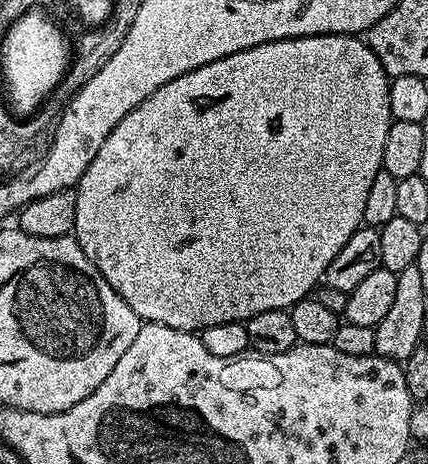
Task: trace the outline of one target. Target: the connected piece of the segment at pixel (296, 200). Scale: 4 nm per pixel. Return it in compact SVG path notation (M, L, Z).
M306 35L296 39L282 39L265 45L257 45L253 49L245 49L241 53L233 53L229 57L221 57L209 65L201 65L201 69L193 69L189 73L161 85L161 89L157 89L157 93L145 97L145 101L141 101L141 105L137 105L137 109L125 113L125 117L121 117L121 121L117 121L113 133L109 133L109 137L105 137L105 145L101 145L101 149L97 149L97 157L93 157L93 161L89 161L85 173L79 178L79 182L74 188L77 197L77 217L75 218L73 238L81 245L81 249L89 257L89 261L93 261L93 265L97 265L101 277L105 277L107 284L126 301L129 309L133 309L133 313L137 313L140 319L148 323L160 323L169 325L173 329L198 333L209 325L244 322L257 313L265 313L269 309L288 310L297 301L308 298L320 286L321 280L329 269L329 261L333 261L333 257L337 257L337 253L341 253L341 245L345 245L345 241L349 241L349 237L353 237L353 233L359 230L363 223L365 197L369 194L369 185L373 185L373 177L377 177L377 173L383 166L385 136L389 134L393 122L389 109L390 88L389 77L385 73L381 61L377 61L377 53L373 53L370 45L358 35Z

